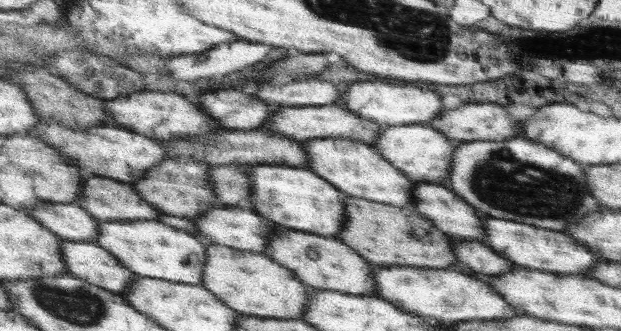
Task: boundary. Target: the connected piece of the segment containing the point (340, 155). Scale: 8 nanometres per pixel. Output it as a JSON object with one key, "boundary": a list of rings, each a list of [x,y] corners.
{"boundary":[[[317,138],[303,141],[309,155],[307,167],[351,197],[371,200],[398,208],[415,208],[417,182],[385,159],[373,145],[351,138]]]}

